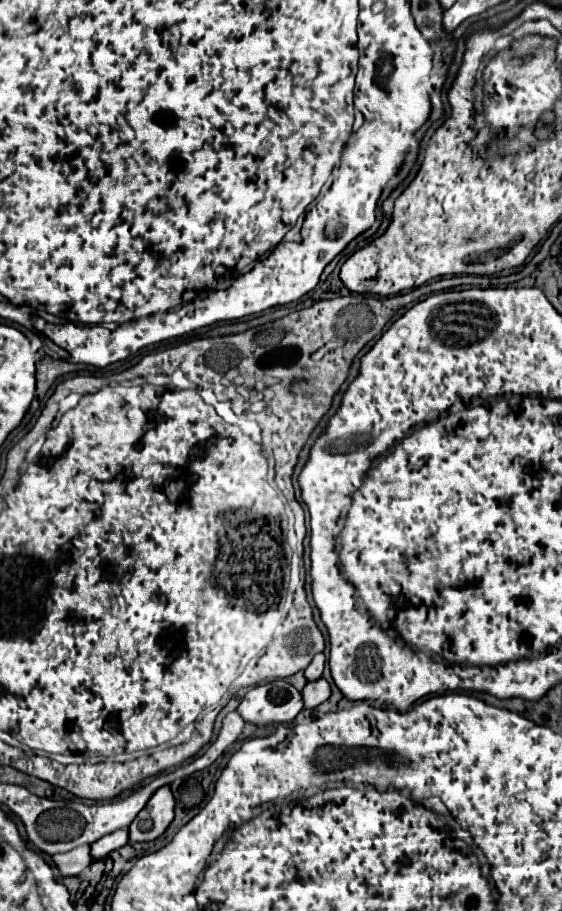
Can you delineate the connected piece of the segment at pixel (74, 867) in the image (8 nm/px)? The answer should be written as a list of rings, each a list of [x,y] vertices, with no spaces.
[[[87,844],[87,846],[75,848],[75,850],[65,852],[65,854],[55,854],[53,856],[53,862],[59,868],[59,872],[65,874],[65,876],[79,874],[81,870],[85,870],[93,862],[93,856],[89,856],[89,848],[91,846]]]

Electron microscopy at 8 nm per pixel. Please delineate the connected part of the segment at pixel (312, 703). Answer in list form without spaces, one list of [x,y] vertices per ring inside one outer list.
[[[319,678],[317,682],[309,682],[301,694],[303,694],[305,708],[317,708],[331,696],[331,686],[325,678]]]

